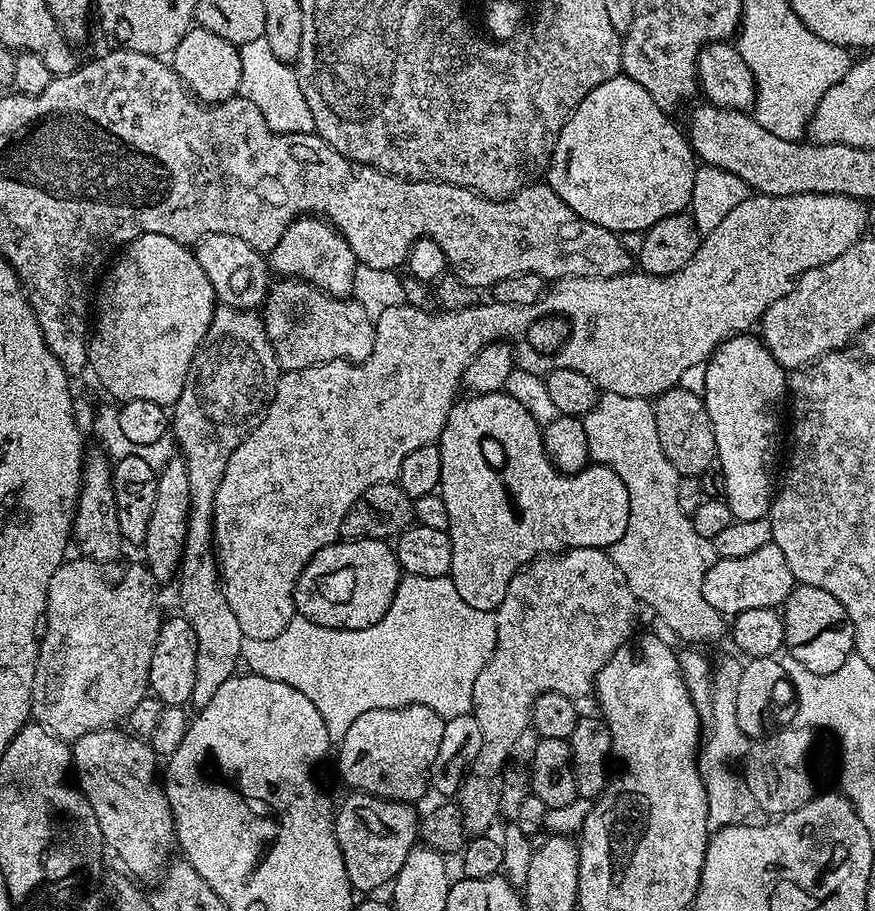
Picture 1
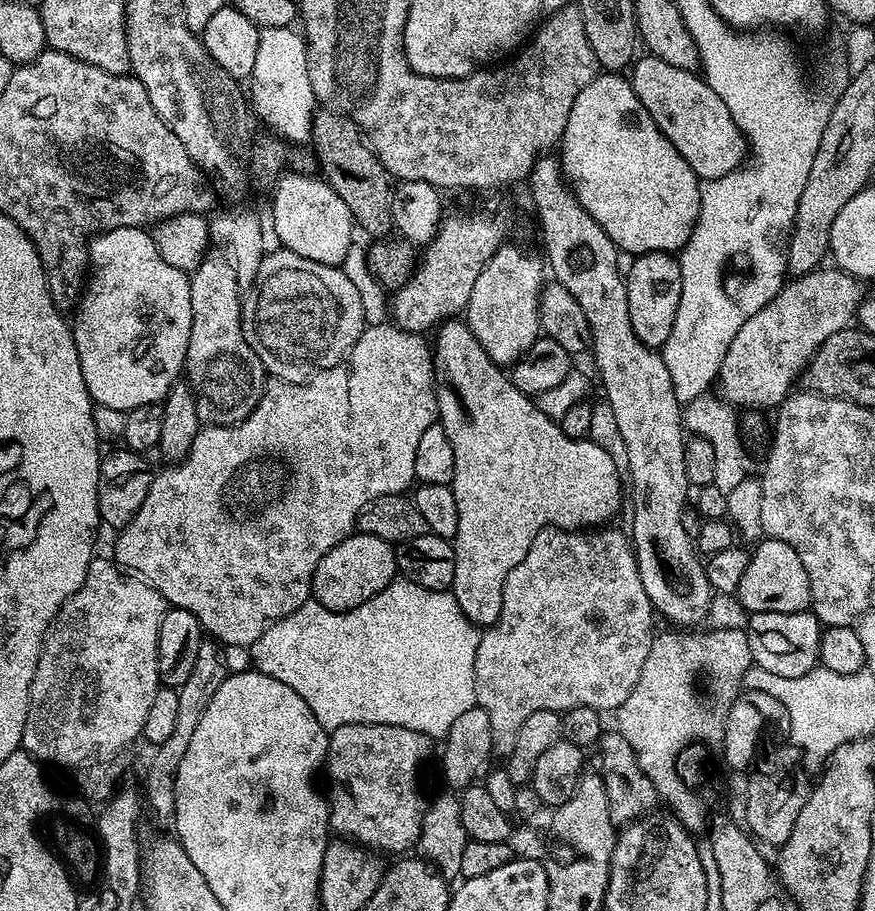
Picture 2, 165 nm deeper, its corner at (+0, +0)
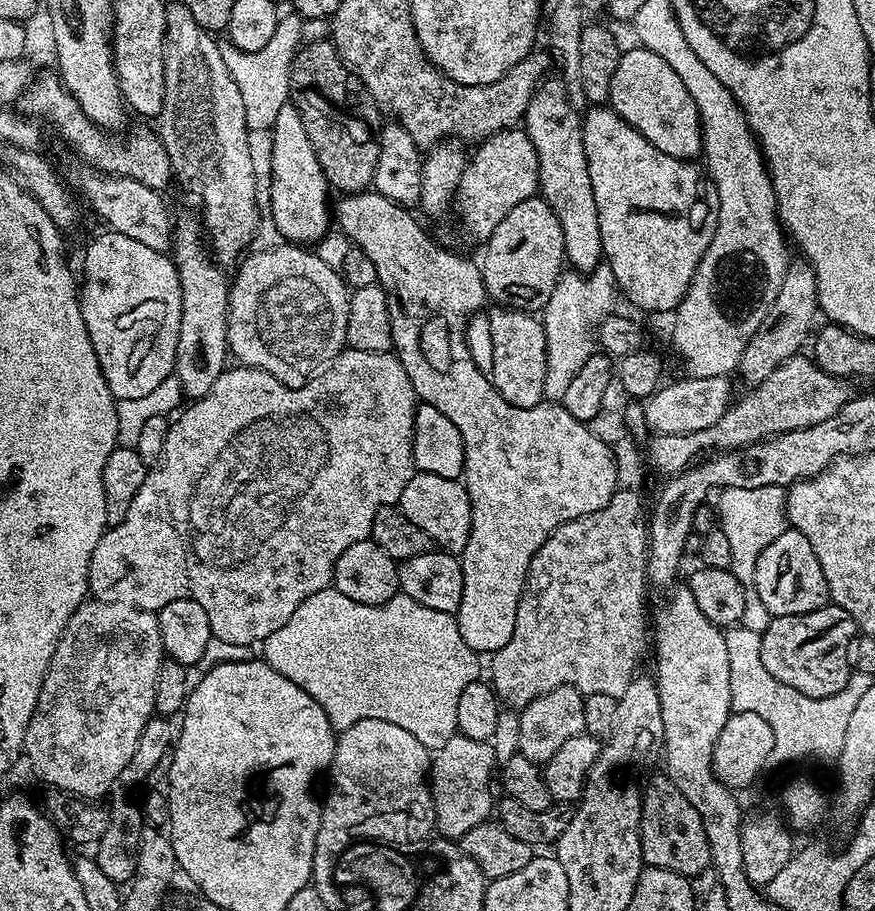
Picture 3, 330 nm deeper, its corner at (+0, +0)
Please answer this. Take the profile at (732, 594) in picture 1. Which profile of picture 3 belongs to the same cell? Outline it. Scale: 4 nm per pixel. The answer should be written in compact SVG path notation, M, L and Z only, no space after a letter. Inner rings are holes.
M791 526L785 527L784 532L762 550L751 587L758 590L758 598L762 598L772 617L810 614L829 603L826 574L822 574L818 554L814 554L814 546L810 546L806 534Z

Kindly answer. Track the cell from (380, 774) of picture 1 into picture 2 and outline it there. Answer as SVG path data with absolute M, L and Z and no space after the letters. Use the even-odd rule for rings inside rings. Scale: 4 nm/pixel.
M347 724L346 726L338 726L331 729L328 737L328 755L326 757L326 769L328 768L328 776L332 779L332 793L327 793L326 799L330 805L328 810L328 819L330 828L337 837L347 838L357 845L363 846L369 850L375 850L377 853L384 852L400 852L396 854L404 854L408 847L415 845L420 839L420 831L422 830L422 822L424 821L424 809L426 807L426 799L420 793L420 767L424 764L424 759L428 756L428 751L432 748L433 741L418 730L406 730L402 726L386 726L385 724Z

